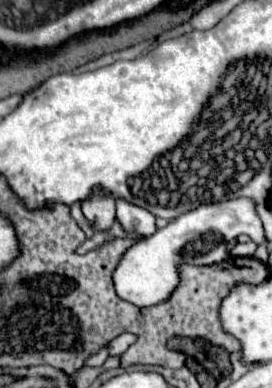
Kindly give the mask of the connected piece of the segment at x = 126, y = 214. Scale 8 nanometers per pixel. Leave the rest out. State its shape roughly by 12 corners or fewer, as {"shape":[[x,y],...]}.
{"shape":[[117,201],[117,221],[127,233],[153,235],[155,217]]}

